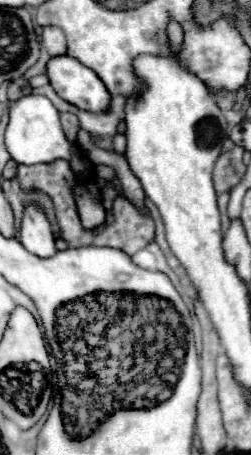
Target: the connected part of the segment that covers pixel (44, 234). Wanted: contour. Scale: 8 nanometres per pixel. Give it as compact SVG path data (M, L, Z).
M35 206L25 208L25 216L21 222L21 230L19 230L19 242L31 254L41 256L41 258L49 258L57 252L51 224L45 218L45 214L41 210L37 210Z

